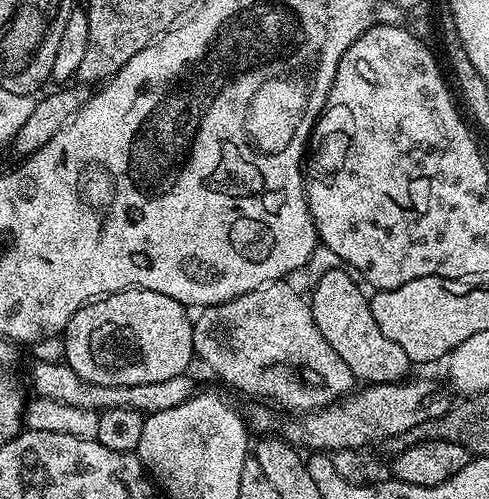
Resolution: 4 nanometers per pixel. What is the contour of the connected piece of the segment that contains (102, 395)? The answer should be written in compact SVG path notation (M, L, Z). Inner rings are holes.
M67 363L36 364L32 368L32 388L37 397L52 399L66 406L78 407L82 410L105 412L111 408L133 408L153 416L162 410L174 410L174 406L182 406L190 397L195 396L198 385L191 380L191 375L185 374L166 378L166 382L142 382L138 386L102 386L94 382L86 382Z

